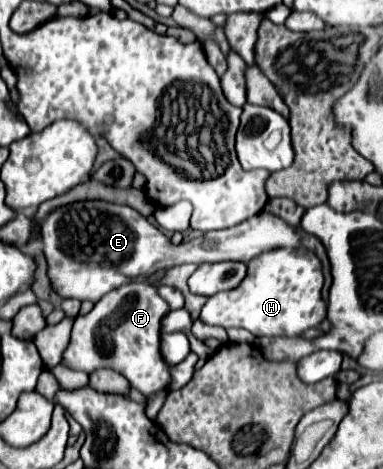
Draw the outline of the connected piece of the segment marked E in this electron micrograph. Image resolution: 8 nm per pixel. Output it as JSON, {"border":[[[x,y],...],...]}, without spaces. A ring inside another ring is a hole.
{"border":[[[75,201],[57,207],[41,223],[43,251],[49,263],[49,279],[61,297],[97,303],[103,295],[131,279],[147,279],[159,269],[169,269],[183,263],[219,263],[243,261],[249,263],[259,253],[279,247],[299,247],[299,227],[285,225],[271,213],[259,213],[241,225],[209,231],[189,243],[173,245],[157,227],[131,207],[109,201]]]}

